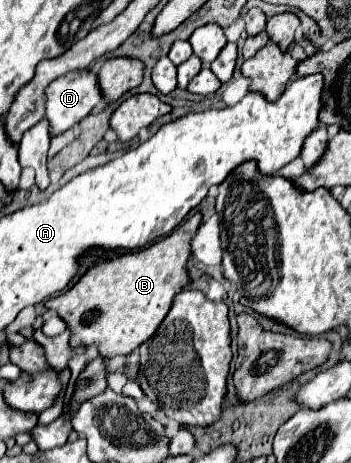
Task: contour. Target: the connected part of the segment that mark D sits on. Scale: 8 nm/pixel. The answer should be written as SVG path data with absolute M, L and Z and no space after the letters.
M86 68L56 78L48 86L46 96L46 118L50 120L52 136L78 124L104 98L98 84L98 72Z

